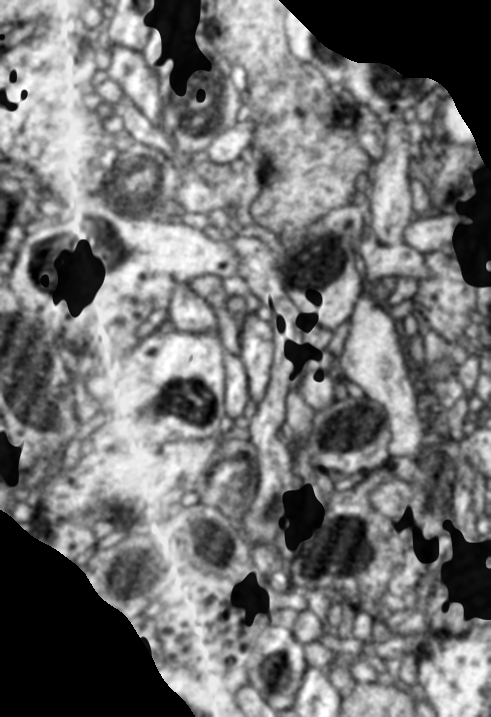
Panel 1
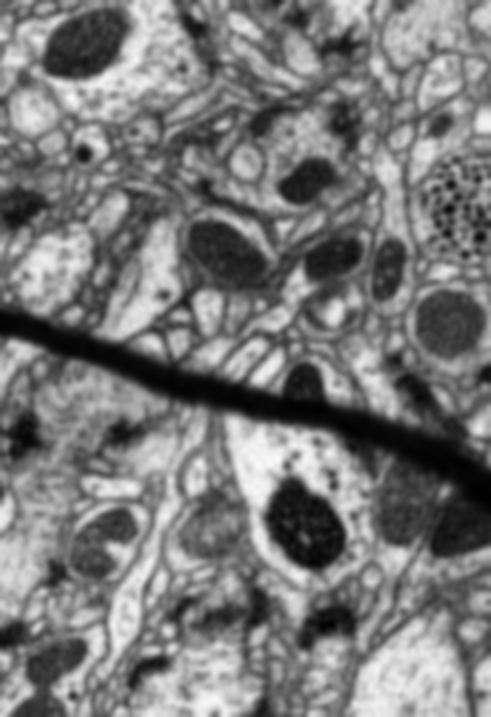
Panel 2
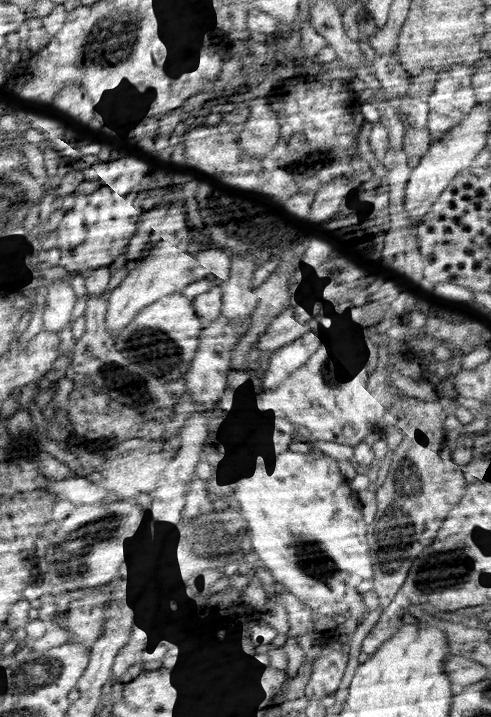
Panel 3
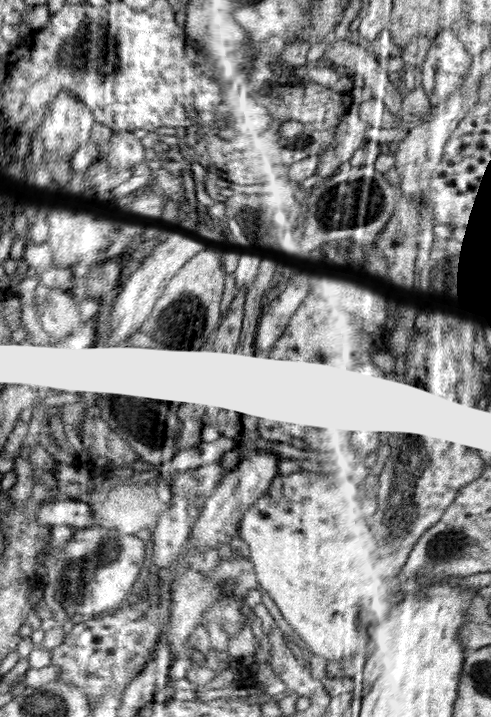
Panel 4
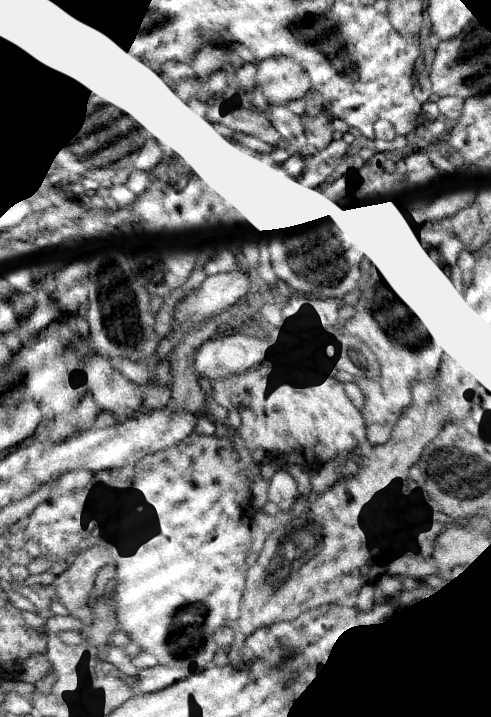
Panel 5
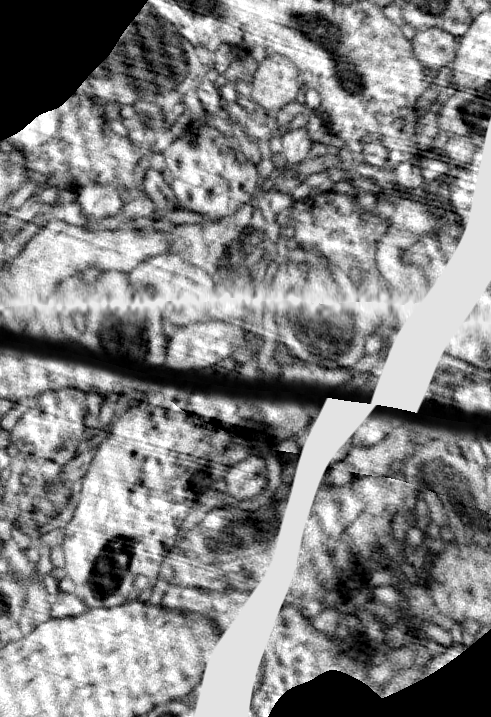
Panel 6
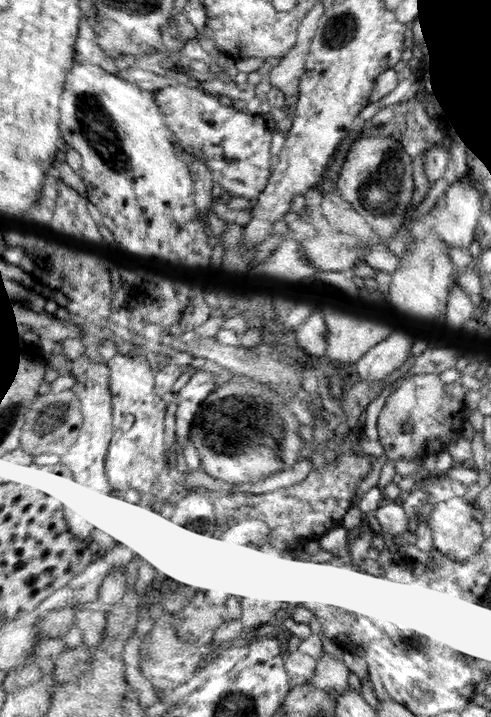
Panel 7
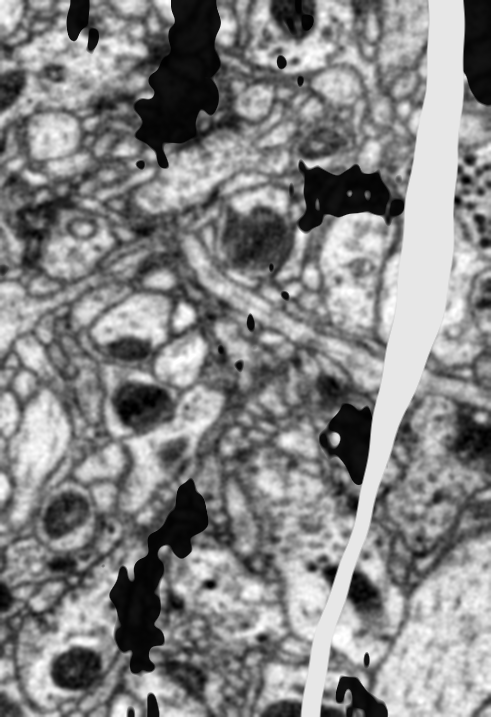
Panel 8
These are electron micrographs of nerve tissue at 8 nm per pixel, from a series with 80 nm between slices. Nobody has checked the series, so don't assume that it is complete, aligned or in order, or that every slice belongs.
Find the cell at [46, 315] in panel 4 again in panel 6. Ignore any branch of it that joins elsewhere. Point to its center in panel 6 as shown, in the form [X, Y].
[97, 203]

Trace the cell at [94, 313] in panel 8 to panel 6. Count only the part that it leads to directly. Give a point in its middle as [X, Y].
[205, 247]

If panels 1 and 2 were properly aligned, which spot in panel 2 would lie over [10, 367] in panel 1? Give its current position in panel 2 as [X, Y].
[422, 491]

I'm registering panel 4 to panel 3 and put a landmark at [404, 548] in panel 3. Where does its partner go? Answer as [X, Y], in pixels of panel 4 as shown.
[409, 530]

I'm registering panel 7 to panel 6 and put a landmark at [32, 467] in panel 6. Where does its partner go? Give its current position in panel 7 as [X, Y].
[228, 118]

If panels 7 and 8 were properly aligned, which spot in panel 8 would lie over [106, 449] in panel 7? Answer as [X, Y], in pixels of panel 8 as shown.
[388, 249]

